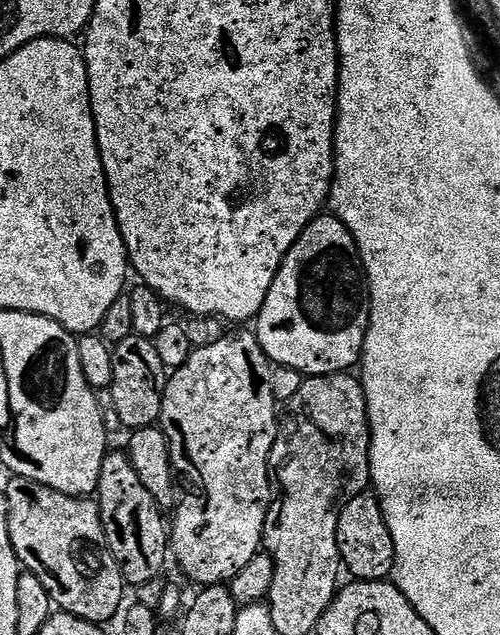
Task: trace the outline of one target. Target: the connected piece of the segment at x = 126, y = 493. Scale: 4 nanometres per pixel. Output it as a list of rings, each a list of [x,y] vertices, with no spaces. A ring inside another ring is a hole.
[[[107,452],[100,467],[96,500],[108,547],[120,567],[123,582],[127,586],[137,587],[159,580],[158,572],[165,567],[166,557],[168,561],[168,521],[162,518],[163,510],[148,487],[140,483],[140,475],[136,467],[132,467],[129,452]]]

